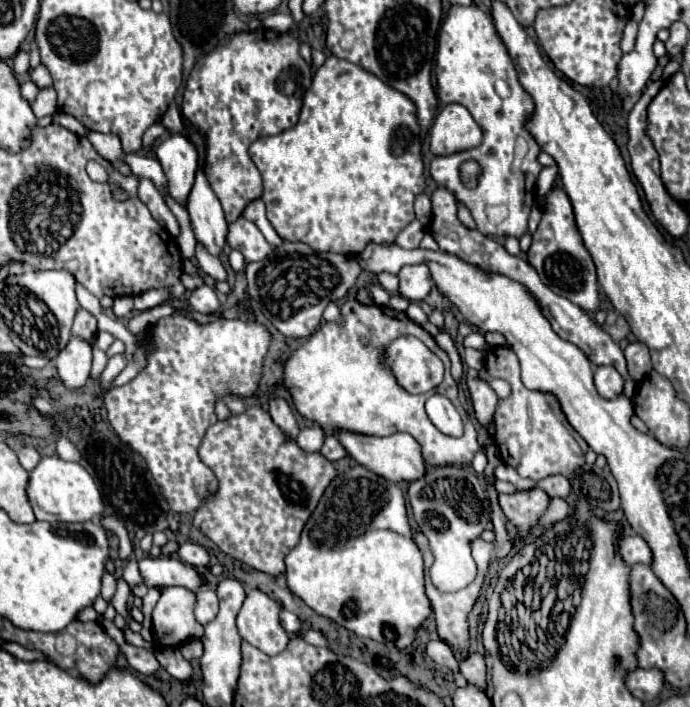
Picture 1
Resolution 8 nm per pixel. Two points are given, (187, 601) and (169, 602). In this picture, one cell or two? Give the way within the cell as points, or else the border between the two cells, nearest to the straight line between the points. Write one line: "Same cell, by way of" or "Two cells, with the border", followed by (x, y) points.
Same cell, by way of (178, 600)

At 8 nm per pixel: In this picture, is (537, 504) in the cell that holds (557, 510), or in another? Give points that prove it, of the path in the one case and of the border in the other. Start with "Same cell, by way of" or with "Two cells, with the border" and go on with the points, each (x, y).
Two cells, with the border (536, 530), (537, 520), (545, 513), (545, 510), (547, 510), (550, 498)

